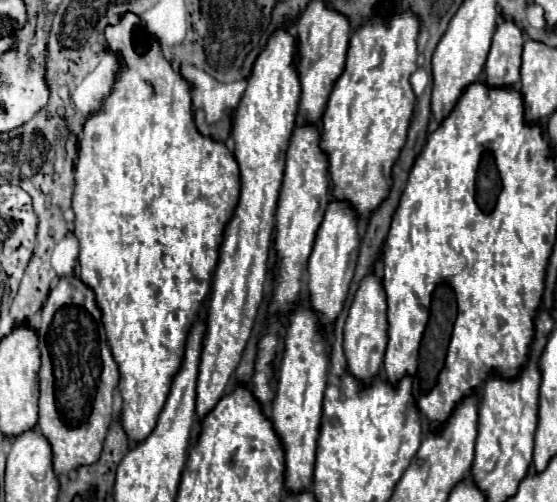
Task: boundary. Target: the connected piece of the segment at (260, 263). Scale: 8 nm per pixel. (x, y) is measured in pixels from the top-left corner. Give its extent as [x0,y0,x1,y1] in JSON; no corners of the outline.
[196,30,300,420]

